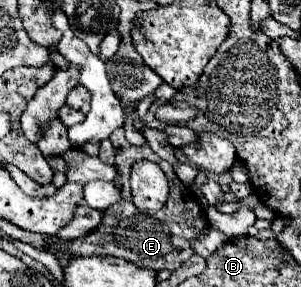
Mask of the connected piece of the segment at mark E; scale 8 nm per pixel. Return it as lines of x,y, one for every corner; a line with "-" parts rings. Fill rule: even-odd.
119,127
113,135
111,135
111,143
115,147
115,169
119,171
119,175
123,177
123,199
119,203
115,203
109,211
105,211
103,221
99,223
99,227
83,237
71,239
71,241
53,241
51,245
47,245
45,249
53,249
53,251
61,251
67,255
109,255
109,257
121,257
127,259
129,263
135,263
137,267
147,267
147,269
167,269
167,271
177,271
191,255
195,255
193,251
193,241
199,235
207,233
207,217
203,219
203,209
199,199
193,195
193,191
183,185
175,173
173,167
163,161
159,155
153,153
153,149
149,145
143,147
135,147
129,145
123,133
123,127
-
137,159
149,159
157,165
163,167
167,179
169,179
169,199
167,203
159,209
159,211
139,211
133,203
131,203
131,195
129,195
129,171
131,165

